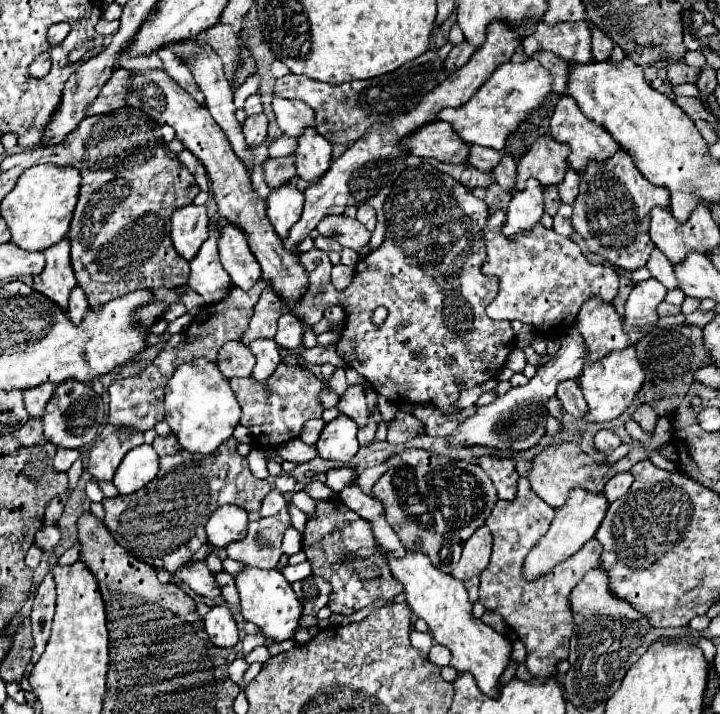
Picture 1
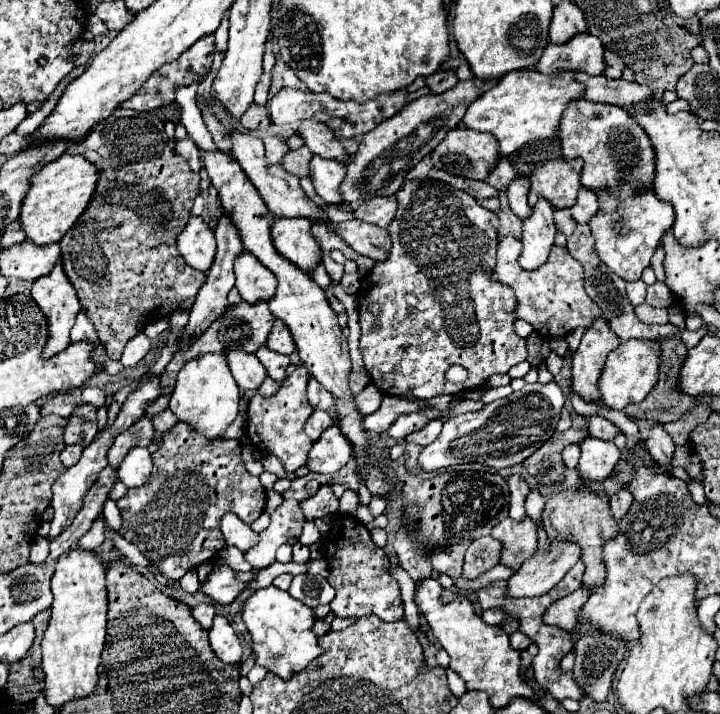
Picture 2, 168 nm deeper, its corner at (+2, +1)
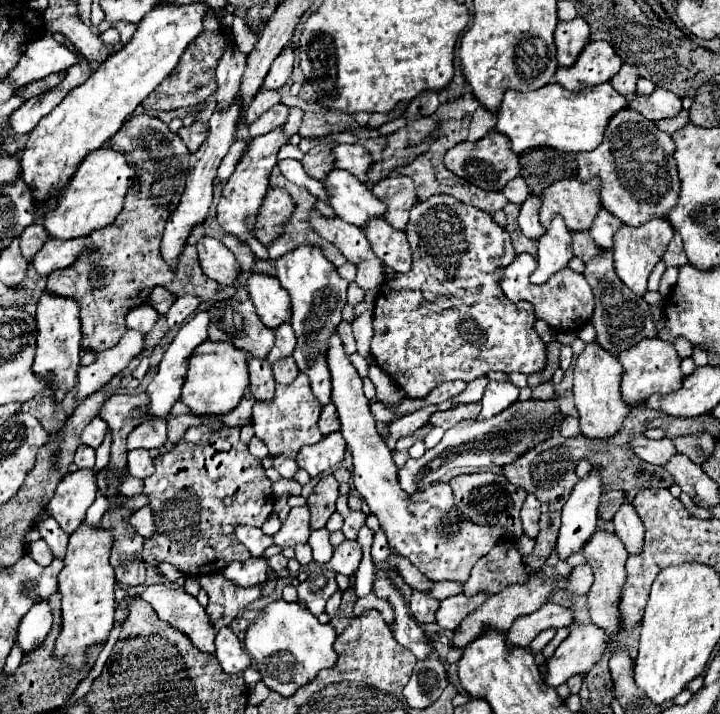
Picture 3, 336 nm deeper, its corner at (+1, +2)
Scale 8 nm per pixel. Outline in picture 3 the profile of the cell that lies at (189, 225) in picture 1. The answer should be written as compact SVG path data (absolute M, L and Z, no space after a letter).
M202 237L196 243L200 267L206 277L212 277L220 285L234 285L240 273L240 265L232 251L214 237Z

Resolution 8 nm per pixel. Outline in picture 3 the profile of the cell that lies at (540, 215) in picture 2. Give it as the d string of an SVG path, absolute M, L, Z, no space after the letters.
M554 215L552 223L544 231L544 235L540 235L536 239L536 247L538 247L538 255L536 255L538 267L530 275L530 281L540 285L540 283L548 281L548 277L552 273L556 273L556 269L564 269L568 265L570 257L574 255L570 231L566 229L560 215Z

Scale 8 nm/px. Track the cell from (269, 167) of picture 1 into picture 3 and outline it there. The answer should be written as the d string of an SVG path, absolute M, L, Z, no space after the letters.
M324 141L320 143L318 147L310 149L304 157L302 157L302 165L304 165L304 171L318 179L318 181L324 181L328 169L334 169L334 161L330 157L330 149L332 149L332 141Z

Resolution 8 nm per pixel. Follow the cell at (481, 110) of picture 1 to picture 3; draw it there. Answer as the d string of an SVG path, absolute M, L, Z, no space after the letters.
M558 83L544 85L532 91L514 91L504 93L502 105L496 111L498 133L504 133L510 141L514 153L522 153L534 147L554 147L566 153L592 151L600 145L604 135L604 125L612 113L624 107L624 97L612 89L610 83L582 87L580 91L568 91Z

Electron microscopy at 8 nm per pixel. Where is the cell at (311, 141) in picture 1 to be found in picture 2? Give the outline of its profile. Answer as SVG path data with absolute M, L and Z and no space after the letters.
M315 156L311 160L311 174L309 178L313 180L313 186L317 194L327 202L327 204L343 204L343 198L339 194L339 186L345 178L345 166L337 160L325 160Z

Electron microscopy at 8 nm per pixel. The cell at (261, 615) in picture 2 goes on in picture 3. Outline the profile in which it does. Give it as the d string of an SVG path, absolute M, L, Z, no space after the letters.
M276 599L268 603L258 619L250 623L246 629L244 645L262 673L262 681L276 693L290 697L298 687L306 685L316 677L320 669L332 667L336 663L336 651L332 643L336 639L336 631L328 623L320 623L304 605L288 603L284 599Z

